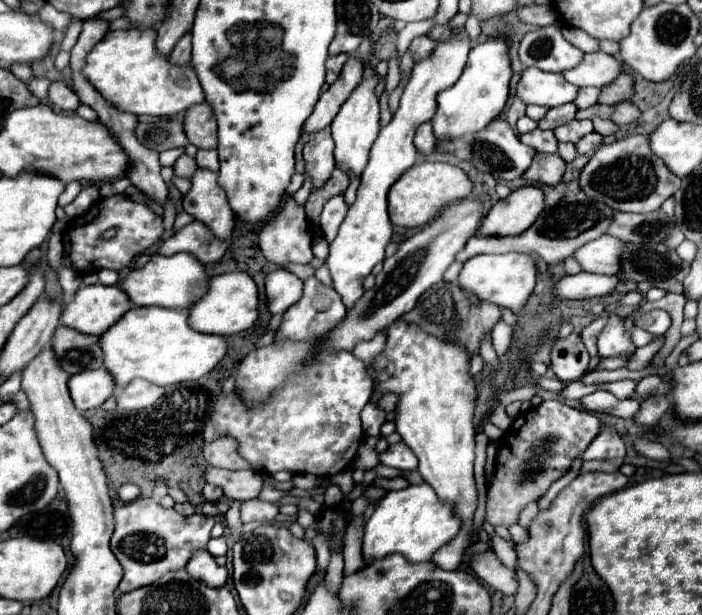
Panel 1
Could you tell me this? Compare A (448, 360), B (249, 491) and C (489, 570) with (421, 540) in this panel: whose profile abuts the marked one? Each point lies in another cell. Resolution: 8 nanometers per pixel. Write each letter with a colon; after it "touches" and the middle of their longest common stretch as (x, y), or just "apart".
A: touches (452, 512)
B: apart
C: apart

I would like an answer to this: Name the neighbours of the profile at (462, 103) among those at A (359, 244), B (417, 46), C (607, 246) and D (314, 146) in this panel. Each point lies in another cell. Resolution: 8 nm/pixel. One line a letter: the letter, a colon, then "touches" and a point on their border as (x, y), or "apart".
A: touches (449, 86)
B: apart
C: apart
D: apart

